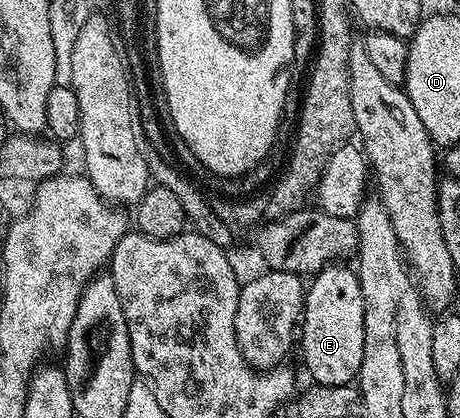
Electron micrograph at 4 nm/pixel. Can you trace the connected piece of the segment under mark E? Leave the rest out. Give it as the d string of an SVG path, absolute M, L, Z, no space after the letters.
M329 263L320 273L310 278L303 299L301 345L303 361L311 372L310 380L317 385L349 385L359 376L361 359L365 355L365 307L361 295L359 274L347 263Z

